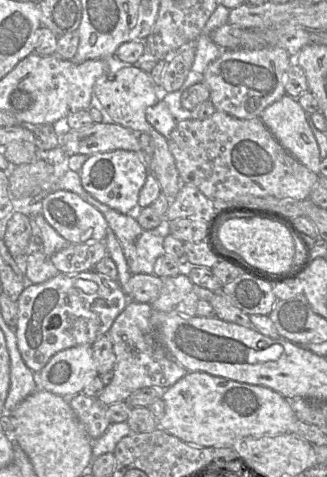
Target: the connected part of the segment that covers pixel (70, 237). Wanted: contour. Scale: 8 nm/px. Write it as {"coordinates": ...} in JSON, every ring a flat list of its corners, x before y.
{"coordinates":[[58,190,42,200,46,221,69,243,104,241,108,223,103,214,74,192]]}

